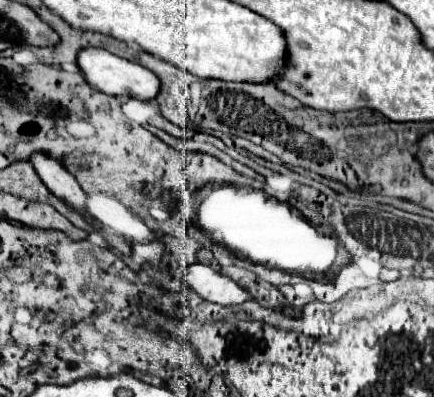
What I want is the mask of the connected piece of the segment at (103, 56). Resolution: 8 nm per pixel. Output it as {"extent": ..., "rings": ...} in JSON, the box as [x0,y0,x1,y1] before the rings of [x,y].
{"extent":[77,47,159,99],"rings":[[[85,47],[77,53],[77,65],[87,81],[87,85],[95,87],[101,93],[107,95],[129,95],[129,97],[137,97],[137,99],[151,99],[159,93],[159,79],[155,73],[151,73],[149,69],[141,67],[139,63],[121,59],[117,55],[111,55],[109,51],[101,49],[101,47]]]}

